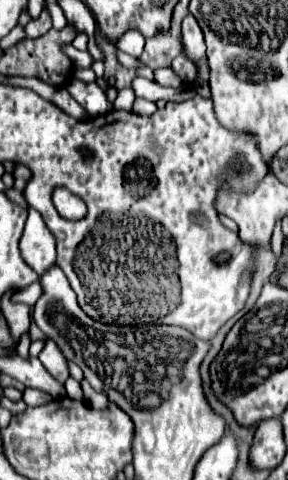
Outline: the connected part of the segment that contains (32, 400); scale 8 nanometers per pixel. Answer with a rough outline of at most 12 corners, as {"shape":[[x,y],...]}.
{"shape":[[24,389],[28,407],[46,405],[52,397],[40,389]]}

